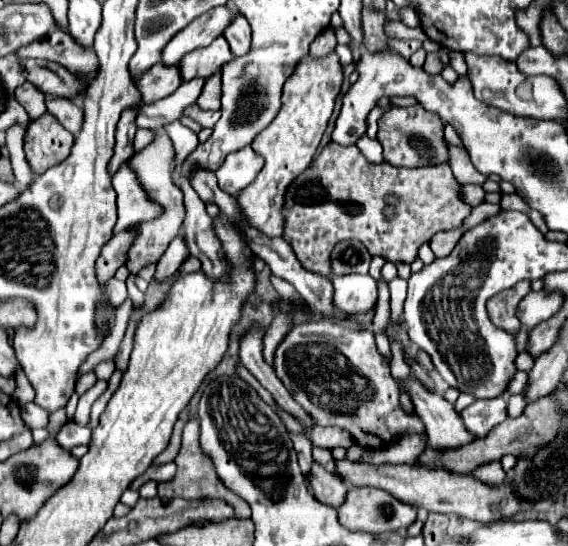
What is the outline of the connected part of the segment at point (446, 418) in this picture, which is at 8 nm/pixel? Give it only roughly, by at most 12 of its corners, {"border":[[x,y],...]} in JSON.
{"border":[[412,375],[402,385],[426,425],[428,443],[448,449],[474,441],[454,405]]}

